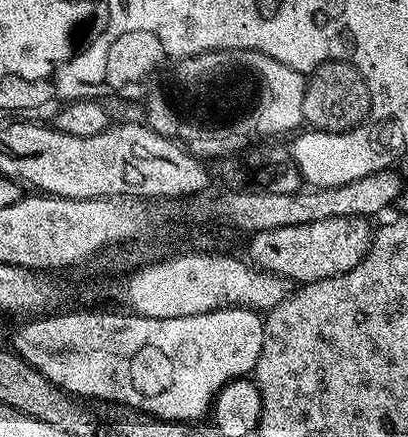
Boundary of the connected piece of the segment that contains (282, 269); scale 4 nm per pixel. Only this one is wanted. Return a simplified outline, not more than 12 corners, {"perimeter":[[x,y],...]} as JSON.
{"perimeter":[[328,218],[259,230],[248,261],[290,283],[351,272],[374,223]]}

